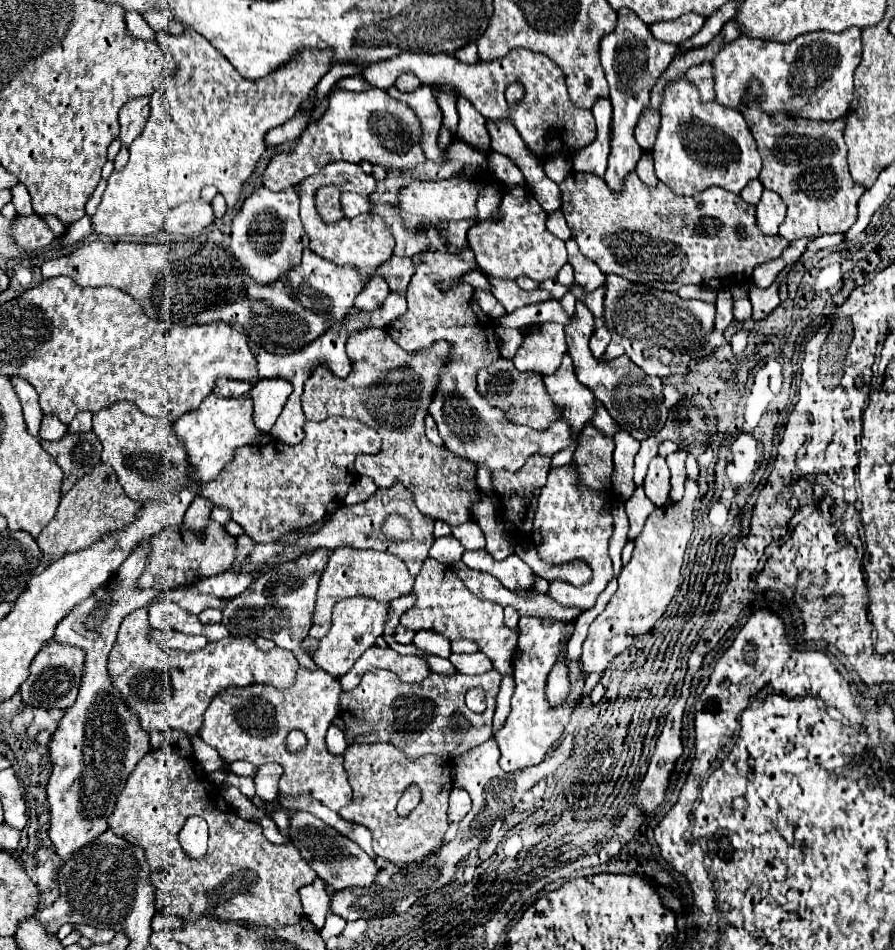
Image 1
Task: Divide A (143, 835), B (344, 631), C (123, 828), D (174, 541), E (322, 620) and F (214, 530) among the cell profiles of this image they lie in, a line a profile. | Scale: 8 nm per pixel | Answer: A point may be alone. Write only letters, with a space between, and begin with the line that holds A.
A C
B
D F
E

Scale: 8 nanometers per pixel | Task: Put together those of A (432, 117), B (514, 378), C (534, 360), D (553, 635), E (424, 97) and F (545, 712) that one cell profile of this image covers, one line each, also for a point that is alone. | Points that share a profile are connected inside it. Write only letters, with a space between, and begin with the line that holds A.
A E
B
C
D F

